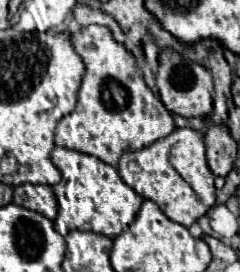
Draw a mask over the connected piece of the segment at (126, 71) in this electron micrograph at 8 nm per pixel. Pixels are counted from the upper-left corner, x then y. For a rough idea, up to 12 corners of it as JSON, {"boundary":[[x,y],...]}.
{"boundary":[[100,25],[56,145],[116,167],[176,127],[134,57]]}

